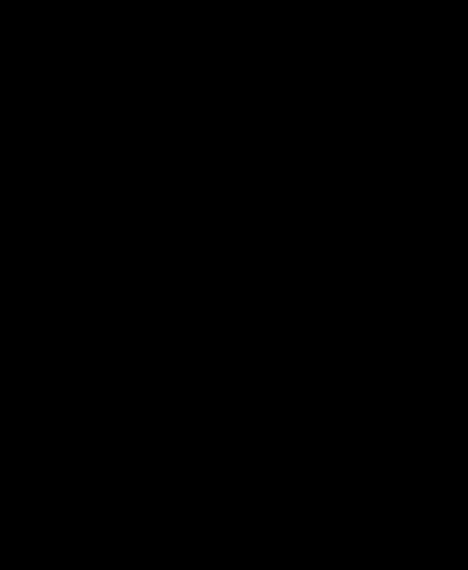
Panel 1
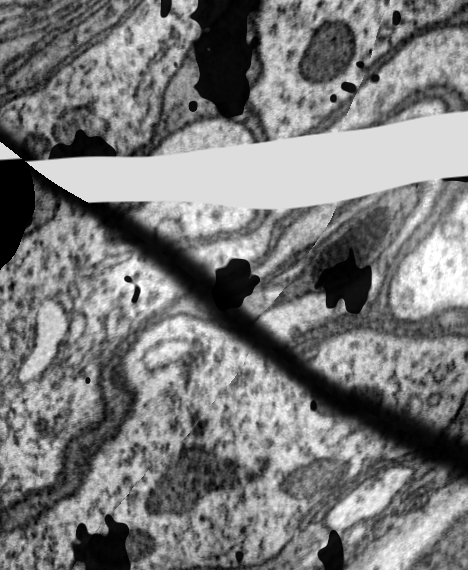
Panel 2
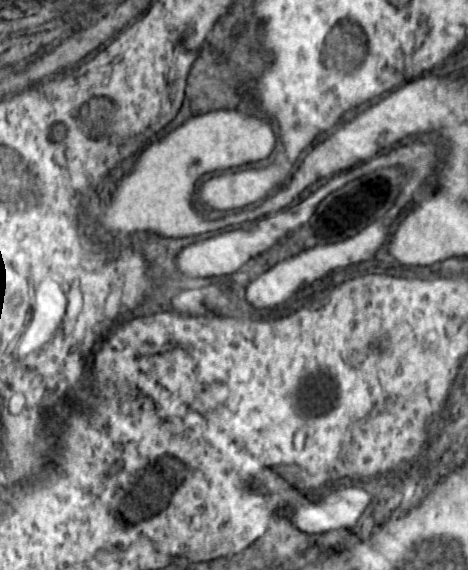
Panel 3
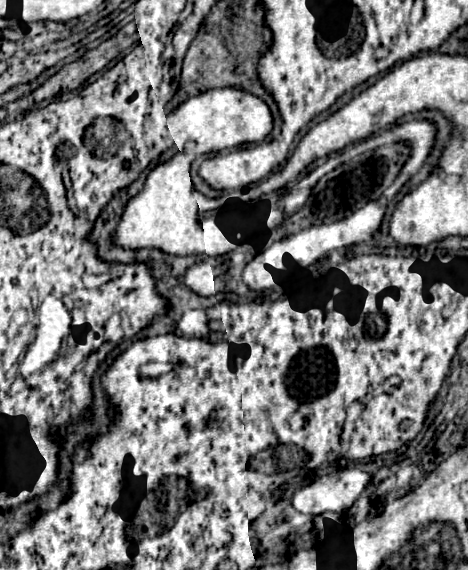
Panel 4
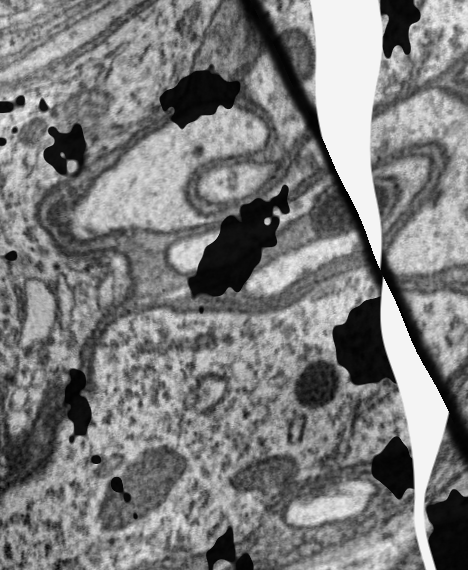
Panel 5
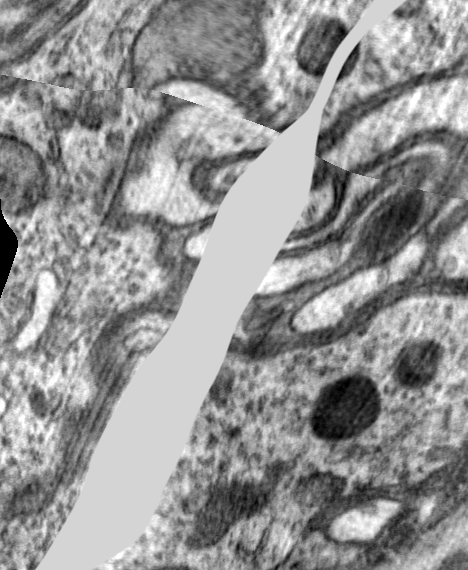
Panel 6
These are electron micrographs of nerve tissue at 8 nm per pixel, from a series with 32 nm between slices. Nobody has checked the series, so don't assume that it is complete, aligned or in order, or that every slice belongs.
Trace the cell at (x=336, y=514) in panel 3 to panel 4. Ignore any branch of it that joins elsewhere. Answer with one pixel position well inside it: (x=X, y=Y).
(x=337, y=491)

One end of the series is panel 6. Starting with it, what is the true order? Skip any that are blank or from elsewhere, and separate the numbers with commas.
6, 2, 4, 3, 5

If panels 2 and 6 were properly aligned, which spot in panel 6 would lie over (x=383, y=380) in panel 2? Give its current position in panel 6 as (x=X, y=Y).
(x=437, y=337)

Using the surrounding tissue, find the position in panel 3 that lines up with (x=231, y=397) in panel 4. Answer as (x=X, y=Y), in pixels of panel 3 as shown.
(x=227, y=377)

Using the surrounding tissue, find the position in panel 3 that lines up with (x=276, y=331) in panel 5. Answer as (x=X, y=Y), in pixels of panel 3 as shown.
(x=276, y=341)

